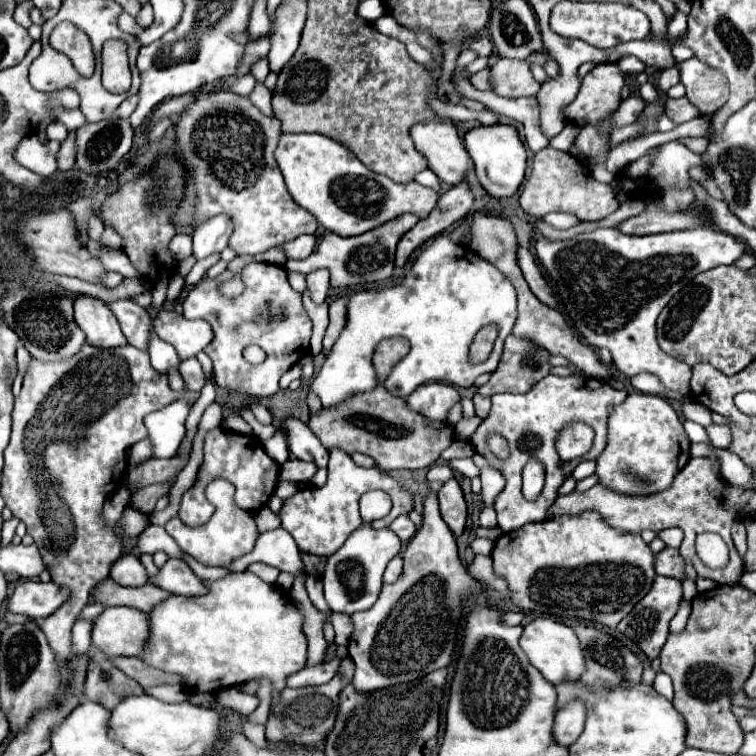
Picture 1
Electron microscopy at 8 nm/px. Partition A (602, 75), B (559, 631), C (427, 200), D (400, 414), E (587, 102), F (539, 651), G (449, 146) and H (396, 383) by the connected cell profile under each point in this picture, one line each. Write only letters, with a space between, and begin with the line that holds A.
A E
B F
C
D
G
H

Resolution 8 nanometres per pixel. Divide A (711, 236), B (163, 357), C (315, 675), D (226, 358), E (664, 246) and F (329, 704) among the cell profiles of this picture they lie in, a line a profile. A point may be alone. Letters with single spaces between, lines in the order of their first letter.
A E
B
C
D
F

